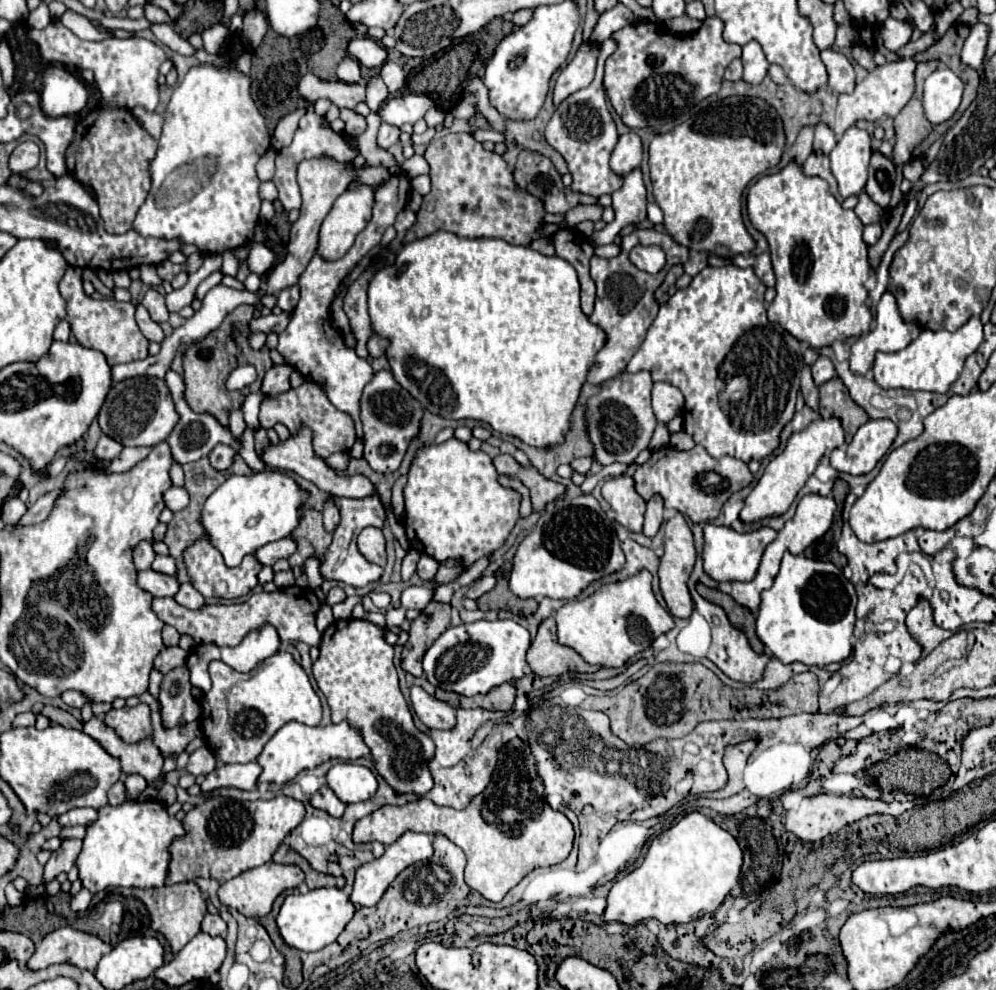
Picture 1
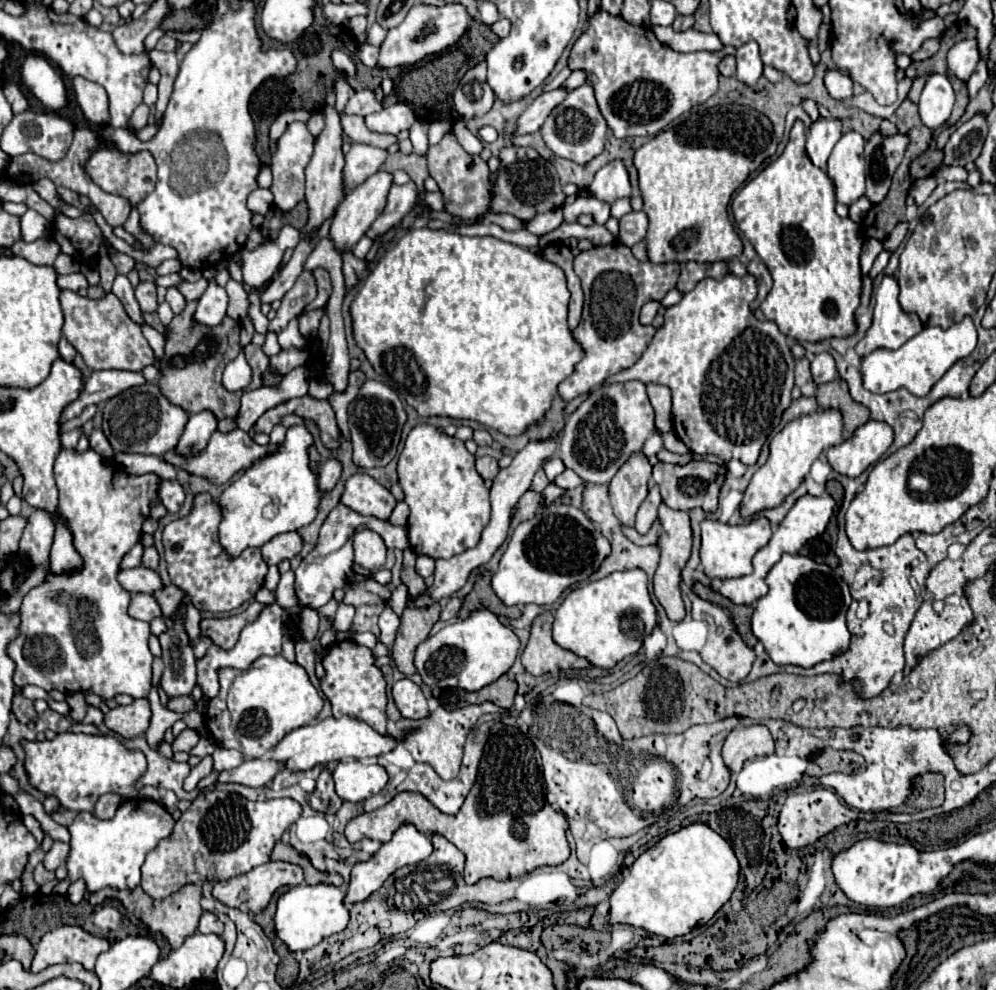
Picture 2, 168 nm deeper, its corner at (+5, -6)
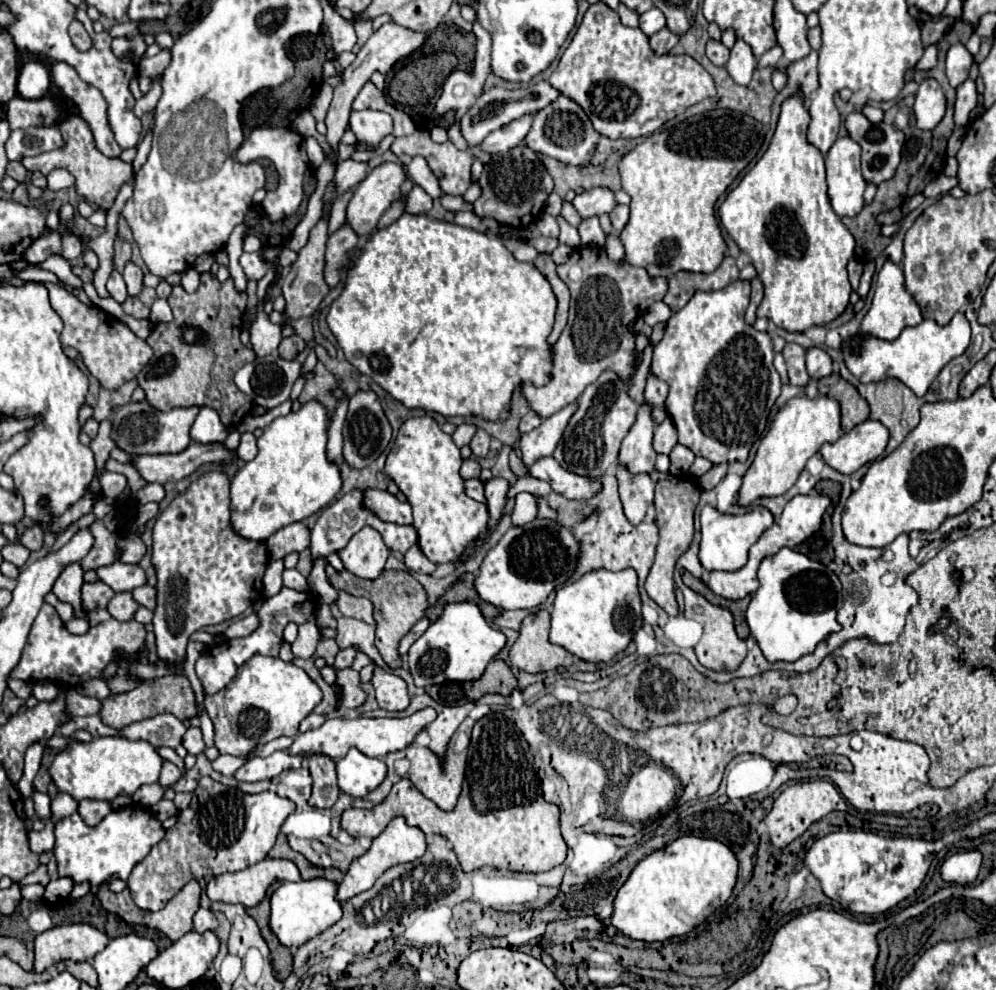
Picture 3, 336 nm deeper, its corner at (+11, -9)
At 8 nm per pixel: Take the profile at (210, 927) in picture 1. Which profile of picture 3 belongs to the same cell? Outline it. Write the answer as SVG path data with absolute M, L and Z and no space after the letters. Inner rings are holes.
M198 909L194 915L194 931L204 933L204 931L214 931L218 927L218 921L210 909Z

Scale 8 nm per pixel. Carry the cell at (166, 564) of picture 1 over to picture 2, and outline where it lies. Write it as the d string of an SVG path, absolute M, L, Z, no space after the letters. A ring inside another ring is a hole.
M154 546L144 548L144 554L142 554L142 566L152 568L152 570L156 570L156 568L158 568L158 552L156 552L156 548L154 548Z

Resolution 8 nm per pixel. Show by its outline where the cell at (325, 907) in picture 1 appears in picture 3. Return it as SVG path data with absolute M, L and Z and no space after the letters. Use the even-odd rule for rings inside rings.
M322 877L312 881L300 879L296 883L282 883L272 893L270 901L272 901L270 929L284 947L300 947L342 919L342 909L336 899L336 883Z

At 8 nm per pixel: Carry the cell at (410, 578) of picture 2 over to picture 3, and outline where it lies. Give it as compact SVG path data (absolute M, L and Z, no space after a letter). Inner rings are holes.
M326 565L328 581L350 595L368 597L374 603L374 619L376 619L376 647L390 669L402 667L402 657L398 653L398 645L402 637L424 617L428 609L428 597L424 587L408 573L408 571L382 571L378 579L360 579L350 571L336 571L332 565Z

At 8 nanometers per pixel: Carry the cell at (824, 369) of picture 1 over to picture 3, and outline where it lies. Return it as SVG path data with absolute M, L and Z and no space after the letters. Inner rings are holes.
M812 347L806 353L806 367L808 367L808 375L812 379L822 379L832 373L832 359L826 351Z

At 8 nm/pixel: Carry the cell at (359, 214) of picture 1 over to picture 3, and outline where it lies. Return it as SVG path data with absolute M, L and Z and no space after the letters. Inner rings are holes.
M382 163L374 167L354 189L354 195L346 207L346 221L356 231L356 235L366 237L376 229L382 213L400 197L402 181L402 165Z

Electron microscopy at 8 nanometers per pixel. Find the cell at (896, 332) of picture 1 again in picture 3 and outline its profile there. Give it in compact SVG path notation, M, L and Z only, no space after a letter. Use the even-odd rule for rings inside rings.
M886 261L884 267L880 269L878 273L878 279L876 279L876 289L874 289L874 299L872 299L872 307L870 311L866 313L866 317L862 319L862 325L860 325L860 331L866 333L868 337L876 335L878 339L896 339L896 335L900 335L900 331L904 327L914 327L916 323L922 321L922 315L920 315L920 309L916 305L916 301L906 293L904 289L904 275L902 275L902 269L900 265L892 263L892 261Z

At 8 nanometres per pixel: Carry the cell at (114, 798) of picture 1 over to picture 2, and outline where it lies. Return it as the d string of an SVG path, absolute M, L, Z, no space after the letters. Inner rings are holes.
M106 794L106 796L100 796L96 800L96 806L92 810L92 814L100 820L110 820L114 816L114 812L118 810L118 806L122 804L122 798L120 796L114 796L114 794Z

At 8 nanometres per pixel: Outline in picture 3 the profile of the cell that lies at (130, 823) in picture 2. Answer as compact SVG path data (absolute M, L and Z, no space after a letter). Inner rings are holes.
M128 805L120 811L112 811L100 825L88 827L78 813L56 823L56 845L54 855L58 861L58 875L70 877L74 883L88 881L92 887L108 885L112 879L128 881L130 871L140 863L150 849L164 837L162 821L150 811Z

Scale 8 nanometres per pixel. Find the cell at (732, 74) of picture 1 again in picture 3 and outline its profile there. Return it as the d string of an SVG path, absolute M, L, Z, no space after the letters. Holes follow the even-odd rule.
M708 41L708 47L706 47L706 55L708 59L716 65L716 67L726 67L728 63L728 55L730 51L722 45L722 43L716 43L716 41Z

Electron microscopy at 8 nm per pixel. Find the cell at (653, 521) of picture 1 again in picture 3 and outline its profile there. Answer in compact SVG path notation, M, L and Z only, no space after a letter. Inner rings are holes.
M618 467L616 477L620 483L620 499L628 521L632 525L642 523L646 509L652 505L654 499L654 481L646 473L630 475L624 467Z

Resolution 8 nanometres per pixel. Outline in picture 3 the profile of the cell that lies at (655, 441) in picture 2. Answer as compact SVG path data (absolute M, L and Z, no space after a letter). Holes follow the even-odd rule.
M666 419L662 425L654 431L654 451L656 453L670 453L670 449L678 443L677 430L673 421Z

